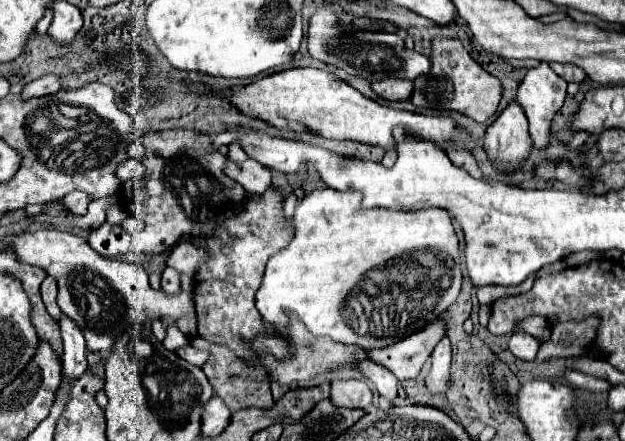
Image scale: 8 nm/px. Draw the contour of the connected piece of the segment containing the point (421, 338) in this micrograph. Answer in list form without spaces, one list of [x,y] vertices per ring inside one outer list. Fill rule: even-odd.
[[[436,319],[434,323],[426,325],[422,331],[412,333],[410,337],[384,347],[384,349],[374,349],[370,351],[370,357],[388,367],[400,381],[406,379],[416,379],[420,375],[422,365],[434,351],[434,345],[444,337],[446,325],[442,319]]]

